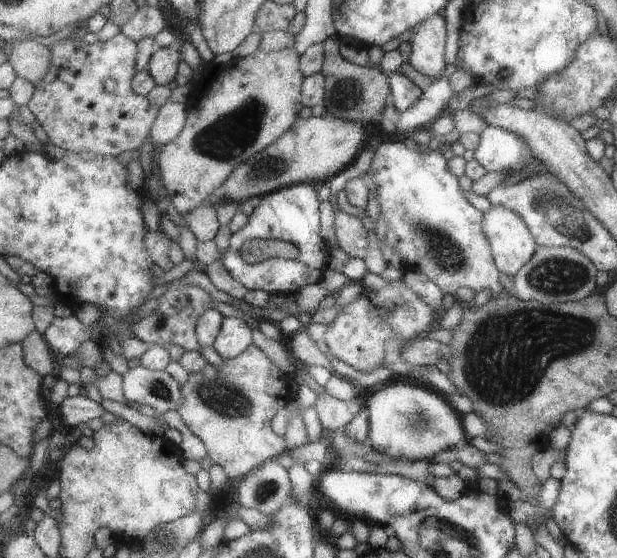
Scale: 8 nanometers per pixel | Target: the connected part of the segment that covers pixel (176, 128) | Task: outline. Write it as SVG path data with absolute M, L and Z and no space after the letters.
M166 101L160 106L149 138L155 146L164 146L173 141L187 121L188 111L184 103Z

